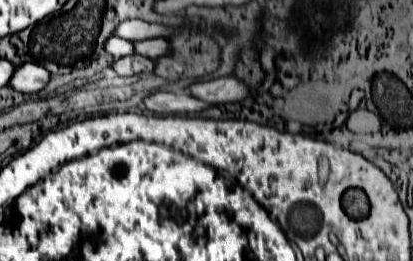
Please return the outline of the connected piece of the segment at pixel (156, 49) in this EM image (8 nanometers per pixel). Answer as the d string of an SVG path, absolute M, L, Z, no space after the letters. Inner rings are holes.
M146 39L146 41L136 41L134 45L136 45L136 53L152 59L172 53L172 45L166 39Z

